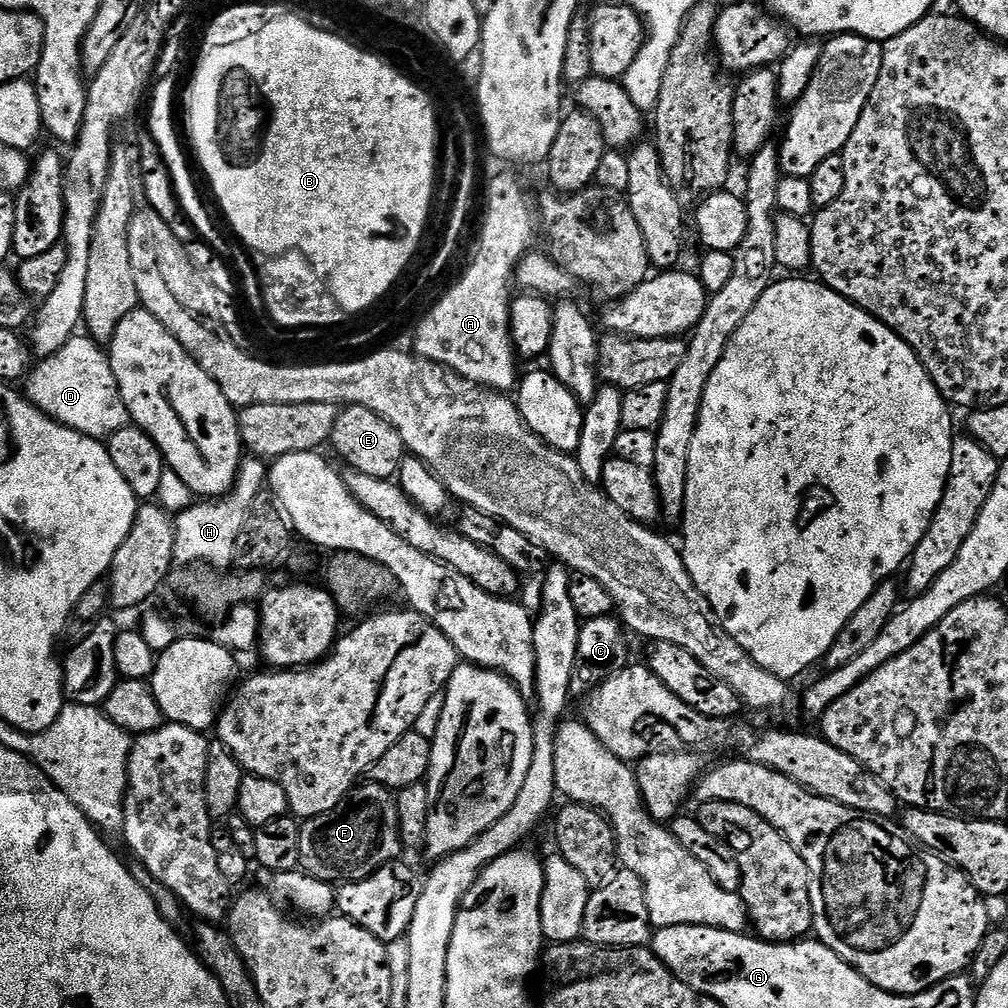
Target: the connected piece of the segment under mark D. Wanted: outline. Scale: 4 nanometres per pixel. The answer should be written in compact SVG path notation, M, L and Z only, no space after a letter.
M88 334L71 336L62 350L43 357L23 381L22 392L52 420L98 441L113 436L130 420L112 373L109 353Z

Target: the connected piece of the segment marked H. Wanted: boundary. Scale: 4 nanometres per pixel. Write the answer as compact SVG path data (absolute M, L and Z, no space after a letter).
M246 454L241 457L239 474L231 492L225 497L214 500L194 502L186 510L175 515L174 560L179 567L190 564L210 564L221 572L229 571L233 567L234 546L237 535L241 533L242 526L251 511L254 498L265 491L269 474L267 463L258 456Z

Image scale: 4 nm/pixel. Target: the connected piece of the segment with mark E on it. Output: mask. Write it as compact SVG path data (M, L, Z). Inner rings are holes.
M350 404L341 407L336 414L330 448L333 448L348 468L358 470L362 474L370 474L370 478L392 480L400 471L400 464L406 458L406 449L402 442L402 434L386 422L374 410L366 410L366 406Z

